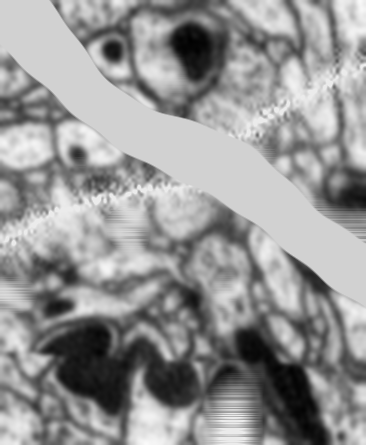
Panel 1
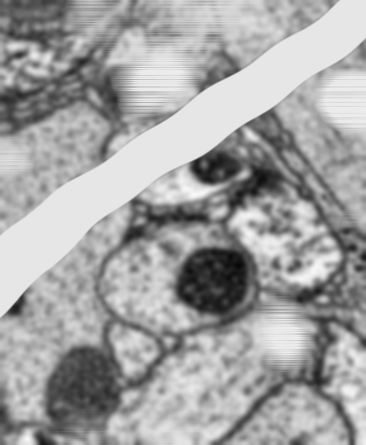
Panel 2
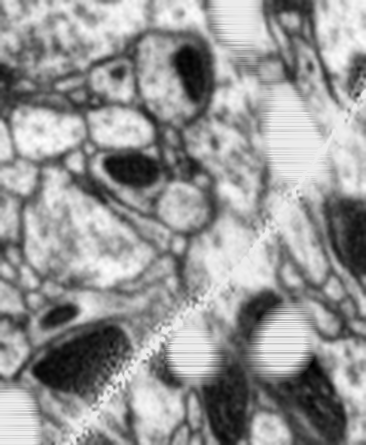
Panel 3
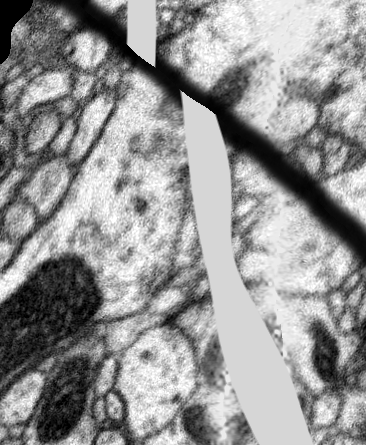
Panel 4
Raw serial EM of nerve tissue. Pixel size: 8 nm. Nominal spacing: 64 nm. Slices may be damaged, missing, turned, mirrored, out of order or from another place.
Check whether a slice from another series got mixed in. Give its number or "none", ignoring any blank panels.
2

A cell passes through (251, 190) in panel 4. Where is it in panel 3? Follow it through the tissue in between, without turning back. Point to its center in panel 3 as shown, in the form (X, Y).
(185, 209)

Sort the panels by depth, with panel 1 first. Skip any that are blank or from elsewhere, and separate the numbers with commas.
1, 3, 4

